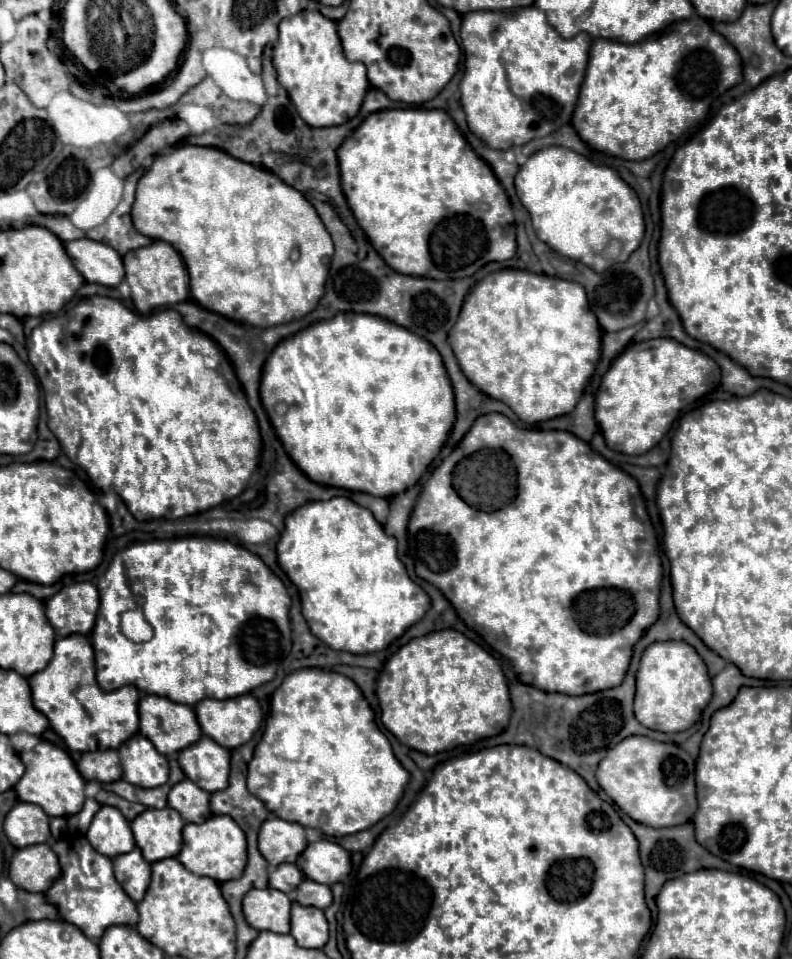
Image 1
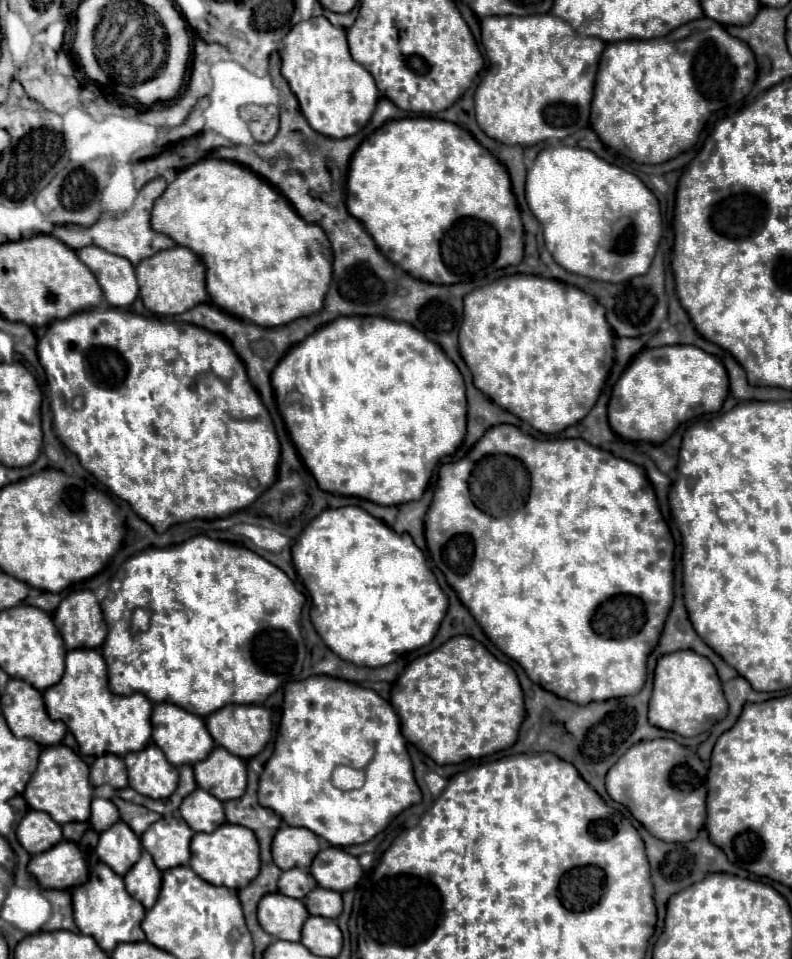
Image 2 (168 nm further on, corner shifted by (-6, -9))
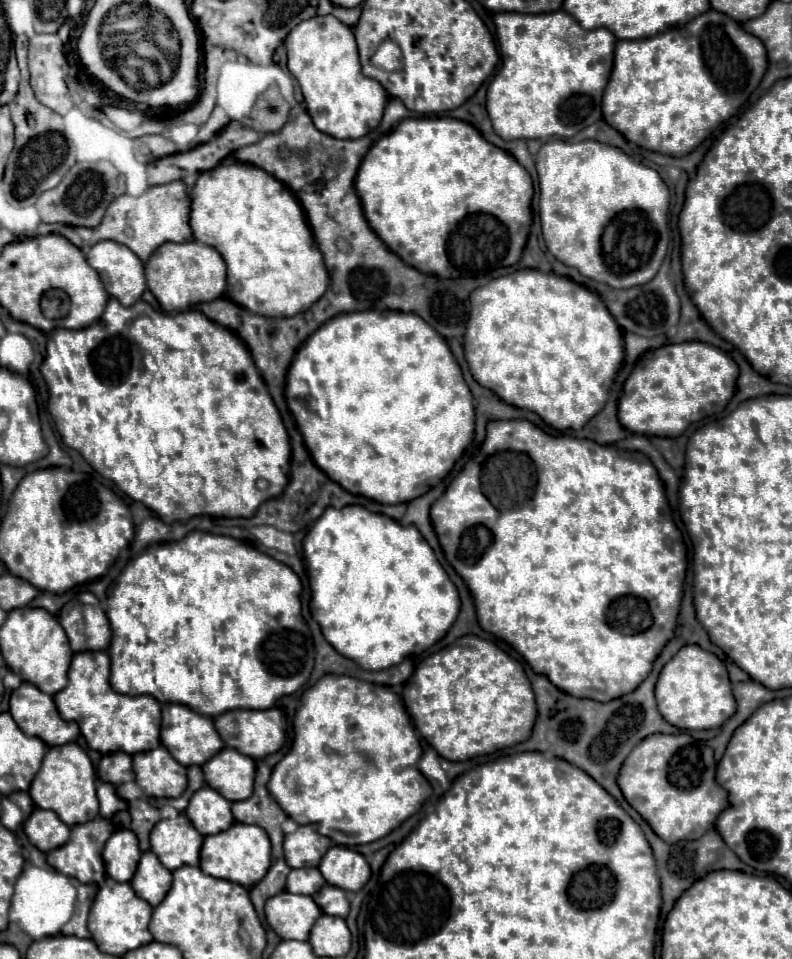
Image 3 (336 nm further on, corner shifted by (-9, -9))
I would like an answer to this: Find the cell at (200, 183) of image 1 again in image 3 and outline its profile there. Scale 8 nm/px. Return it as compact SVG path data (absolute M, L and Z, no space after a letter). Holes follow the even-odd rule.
M220 164L212 172L200 174L192 192L190 226L198 242L214 246L228 266L228 294L236 304L260 316L294 316L314 304L328 288L324 258L318 252L306 216L296 196L274 176L250 164Z

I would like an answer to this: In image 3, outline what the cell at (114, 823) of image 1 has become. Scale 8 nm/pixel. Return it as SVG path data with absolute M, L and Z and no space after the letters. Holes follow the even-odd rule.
M116 830L102 852L106 874L116 882L130 882L140 860L138 838L132 830Z

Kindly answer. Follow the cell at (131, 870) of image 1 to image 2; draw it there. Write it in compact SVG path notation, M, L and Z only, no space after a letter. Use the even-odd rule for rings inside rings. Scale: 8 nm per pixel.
M149 852L141 854L141 860L123 876L127 892L143 904L145 910L149 910L159 894L161 888L161 870L153 864L153 858Z

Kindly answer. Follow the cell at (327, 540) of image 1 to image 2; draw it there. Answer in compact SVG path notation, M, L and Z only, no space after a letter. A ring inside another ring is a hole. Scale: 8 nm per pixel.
M359 506L323 510L305 526L291 548L291 556L313 600L311 622L317 634L339 658L357 666L385 666L403 652L429 644L447 612L447 596L427 568L423 552L409 536L397 536L385 522Z

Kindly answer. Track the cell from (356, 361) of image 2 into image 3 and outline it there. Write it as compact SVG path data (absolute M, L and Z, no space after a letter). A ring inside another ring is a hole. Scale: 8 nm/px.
M364 310L364 312L338 314L338 316L330 318L298 348L294 362L288 370L286 402L304 436L304 444L306 444L308 452L312 454L314 462L318 464L318 468L322 468L344 490L372 498L380 504L402 504L402 502L410 502L410 500L426 494L432 486L436 486L452 470L456 460L462 456L462 452L474 438L474 404L472 404L470 388L466 386L466 382L462 378L462 370L460 370L458 362L454 360L446 340L428 322L424 322L420 316L416 316L412 312Z

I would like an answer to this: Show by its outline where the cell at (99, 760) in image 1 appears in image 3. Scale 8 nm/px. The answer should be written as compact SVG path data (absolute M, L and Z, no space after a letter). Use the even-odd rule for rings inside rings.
M114 752L114 754L102 756L100 766L98 766L98 778L102 782L110 782L114 786L132 782L134 780L132 756L126 752Z

